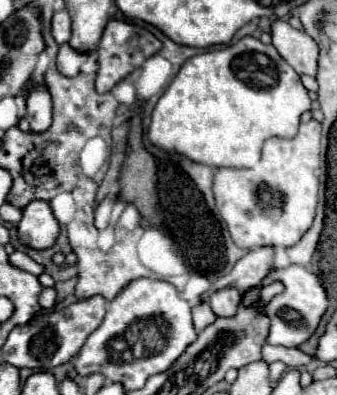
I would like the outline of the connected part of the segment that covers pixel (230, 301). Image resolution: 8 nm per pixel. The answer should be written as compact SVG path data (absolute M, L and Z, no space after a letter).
M224 287L224 289L218 289L210 295L210 307L216 315L220 317L230 317L232 313L236 313L236 307L242 299L242 293L234 287Z

